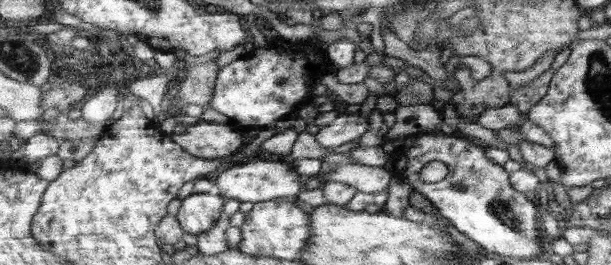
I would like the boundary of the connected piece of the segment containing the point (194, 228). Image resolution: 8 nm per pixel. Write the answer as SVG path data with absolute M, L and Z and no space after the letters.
M212 190L206 194L191 194L184 198L178 217L182 228L186 233L195 235L212 230L222 216L227 200Z

